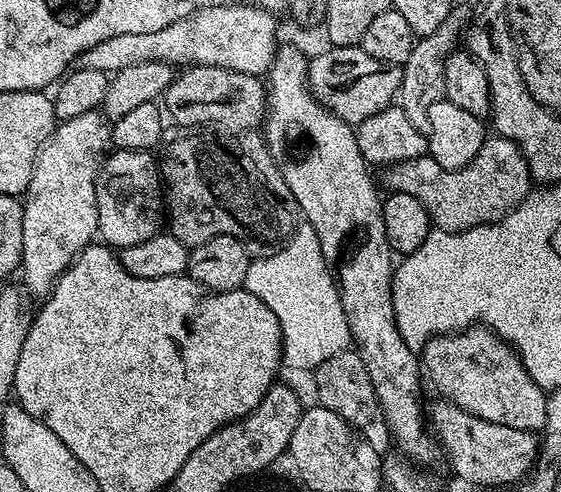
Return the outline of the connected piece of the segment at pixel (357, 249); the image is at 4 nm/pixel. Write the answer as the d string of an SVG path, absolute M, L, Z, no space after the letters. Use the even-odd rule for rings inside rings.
M282 44L278 48L277 53L273 57L273 65L269 68L267 74L267 120L263 125L263 136L265 143L269 147L269 153L273 156L273 163L276 172L279 174L280 180L287 183L287 187L291 191L291 195L297 201L297 208L300 216L304 218L308 225L315 231L315 235L319 239L319 247L323 251L323 259L325 264L330 266L335 274L337 282L337 293L341 296L341 306L345 312L345 318L349 324L349 336L352 344L355 346L358 355L363 359L363 363L367 363L367 375L371 375L371 383L375 387L375 395L377 396L377 404L380 412L383 414L383 421L389 424L389 433L393 436L393 441L402 449L404 456L410 462L422 463L421 461L433 461L439 457L439 445L435 440L432 432L427 428L427 409L423 404L421 406L421 381L423 377L423 369L419 364L414 350L403 339L403 335L399 333L397 320L395 319L395 307L393 306L393 270L395 268L395 257L389 248L389 240L385 234L383 227L383 211L381 210L382 194L377 194L377 189L373 186L373 177L370 166L366 165L363 155L359 151L359 143L357 142L357 134L354 126L348 125L341 117L337 117L333 112L324 105L320 105L314 99L313 94L309 91L309 57L306 54L301 54L293 45Z

